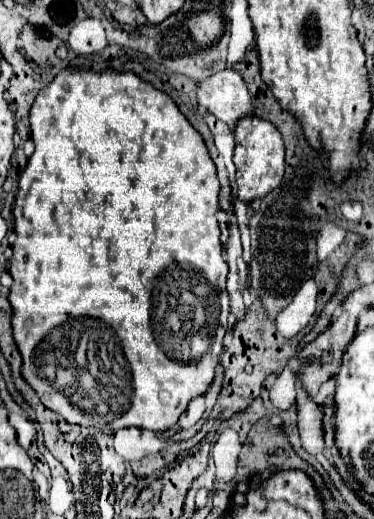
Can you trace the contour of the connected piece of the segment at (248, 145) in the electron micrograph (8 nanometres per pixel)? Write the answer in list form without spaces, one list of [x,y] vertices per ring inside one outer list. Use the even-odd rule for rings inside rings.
[[[245,116],[235,126],[235,154],[233,162],[237,166],[237,198],[241,202],[253,202],[263,198],[267,192],[275,190],[283,178],[285,170],[285,148],[279,130],[267,120],[255,116]]]

